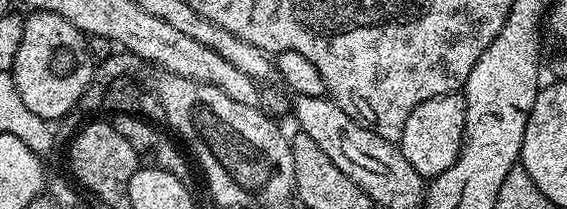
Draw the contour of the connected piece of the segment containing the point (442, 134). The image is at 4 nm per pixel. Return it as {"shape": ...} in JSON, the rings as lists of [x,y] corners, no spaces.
{"shape":[[[451,92],[445,96],[435,96],[410,110],[410,118],[406,118],[406,126],[402,126],[402,138],[398,146],[406,162],[410,162],[410,166],[414,166],[420,176],[431,178],[454,166],[460,156],[465,126],[466,102],[463,95]]]}

